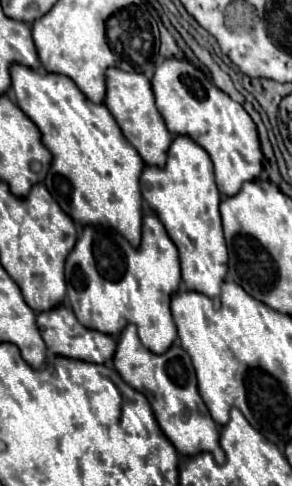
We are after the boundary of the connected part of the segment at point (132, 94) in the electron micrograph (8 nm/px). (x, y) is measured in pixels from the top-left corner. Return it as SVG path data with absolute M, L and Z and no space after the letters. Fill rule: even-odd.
M119 68L107 70L107 96L103 102L117 124L123 130L123 136L137 148L147 166L163 168L167 162L167 150L173 142L173 134L169 134L153 98L151 80L145 74L129 74Z

